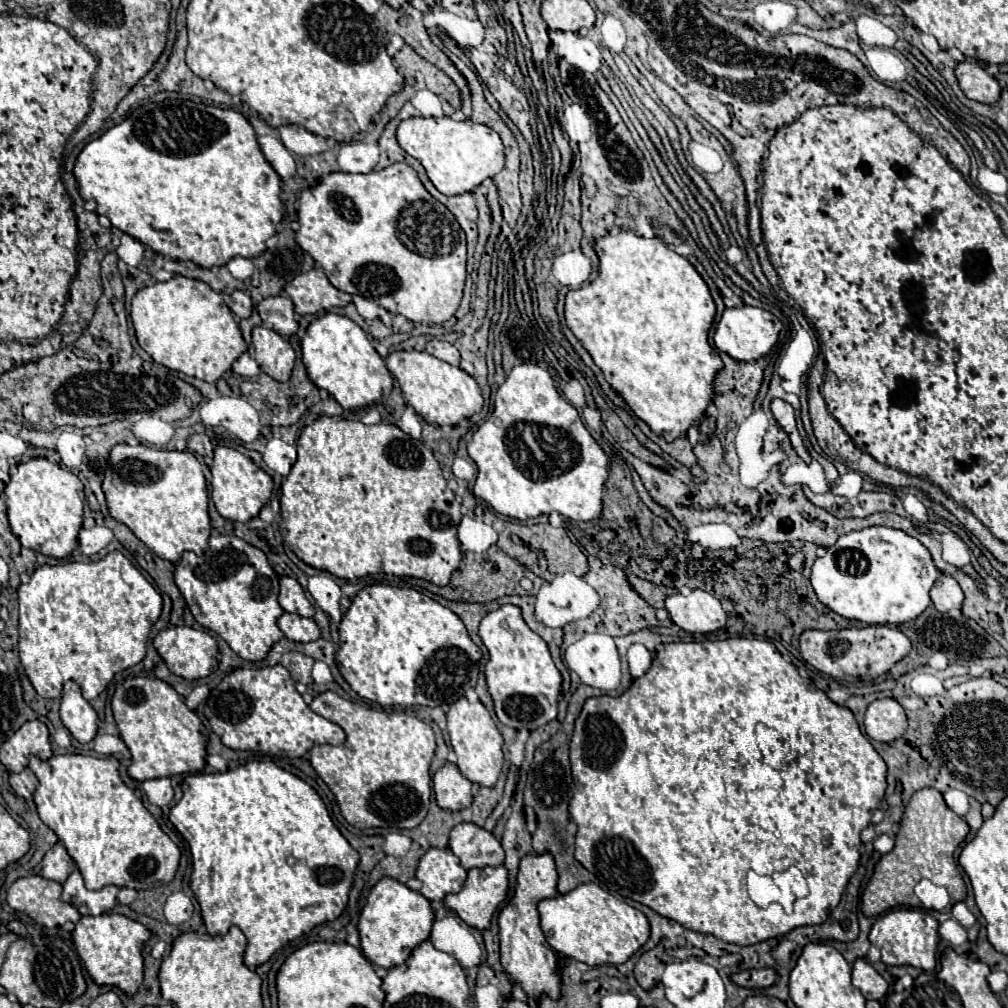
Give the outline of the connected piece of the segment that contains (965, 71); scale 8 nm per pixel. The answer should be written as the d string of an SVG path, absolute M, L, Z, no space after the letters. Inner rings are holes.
M962 61L956 67L956 77L960 81L960 87L968 99L980 101L980 103L996 103L1000 99L1000 85L980 63L976 61Z

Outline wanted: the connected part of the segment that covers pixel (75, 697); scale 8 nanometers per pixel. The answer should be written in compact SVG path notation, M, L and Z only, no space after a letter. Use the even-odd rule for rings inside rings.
M68 681L64 685L60 717L64 727L70 731L70 735L76 741L88 743L94 739L98 727L98 715L94 707L82 697L80 685L76 681Z

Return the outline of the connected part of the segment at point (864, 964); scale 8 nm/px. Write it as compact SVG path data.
M858 959L852 965L852 985L860 989L866 999L884 999L888 991L888 983L874 971L874 967L866 959Z

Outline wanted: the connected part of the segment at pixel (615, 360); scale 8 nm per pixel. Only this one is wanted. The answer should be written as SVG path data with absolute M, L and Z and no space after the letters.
M618 231L618 235L598 237L592 247L600 261L598 277L590 285L566 295L566 325L592 355L606 381L626 399L632 411L646 421L656 435L662 435L666 441L674 441L692 425L700 423L714 397L714 375L722 369L720 355L708 343L708 333L716 315L710 289L694 265L672 251L662 237L646 239L632 231Z

